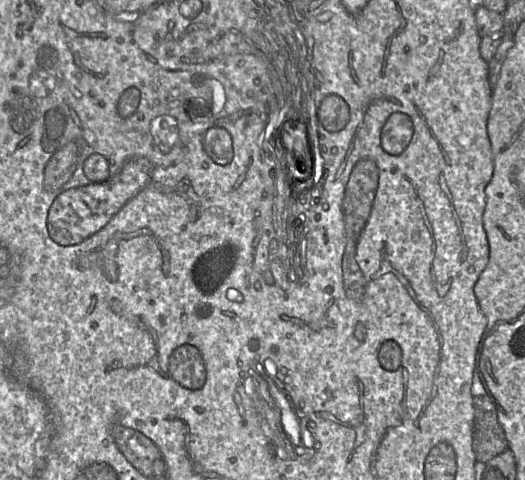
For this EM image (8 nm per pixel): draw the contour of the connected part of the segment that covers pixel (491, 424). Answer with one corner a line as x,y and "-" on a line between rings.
488,394
473,397
473,406
473,451
477,461
487,463
508,449
508,441
498,422
496,406

